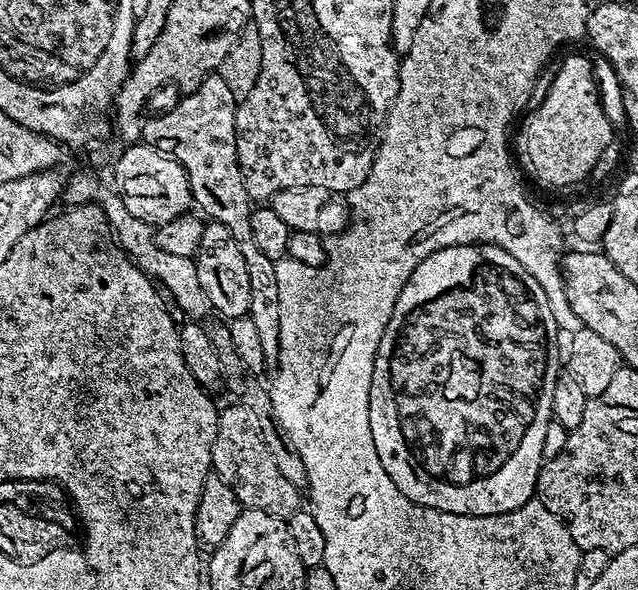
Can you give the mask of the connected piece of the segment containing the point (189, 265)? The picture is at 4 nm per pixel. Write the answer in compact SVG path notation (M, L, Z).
M109 193L104 203L102 202L102 215L106 223L108 219L108 227L112 230L111 238L115 246L119 247L136 264L138 270L152 280L153 284L170 289L170 293L174 293L174 301L178 301L178 309L182 309L185 317L192 321L204 321L209 318L212 306L206 293L202 293L195 258L178 257L158 248L153 228L130 214L126 205L122 205L119 195L115 193Z

